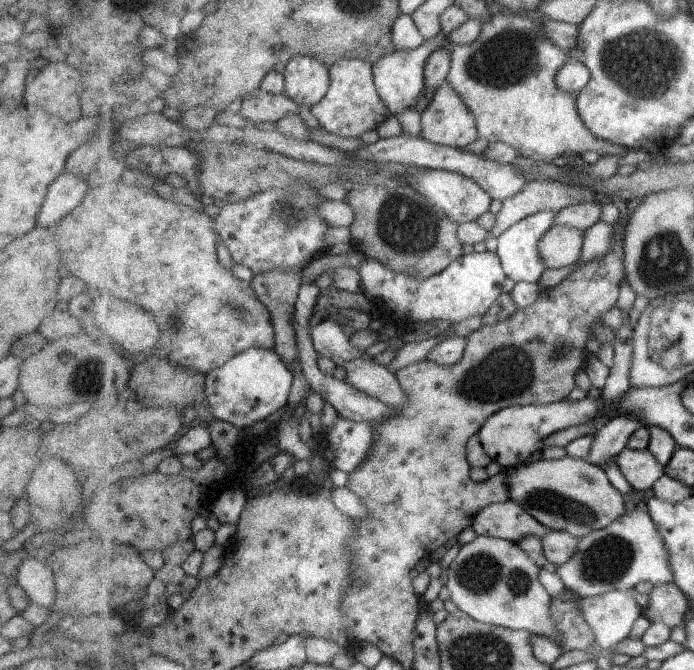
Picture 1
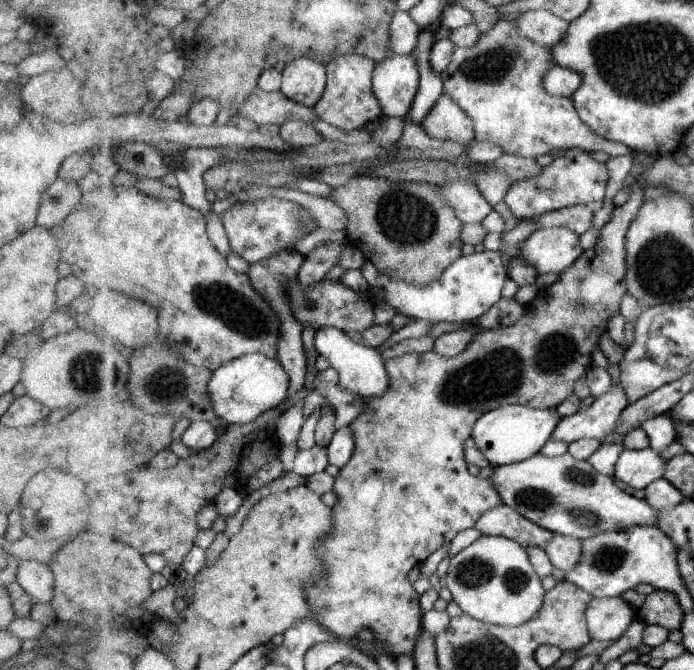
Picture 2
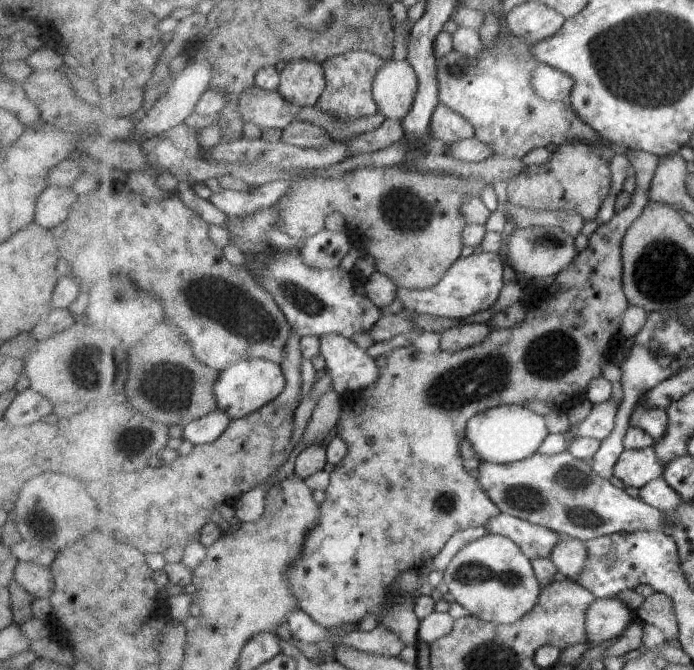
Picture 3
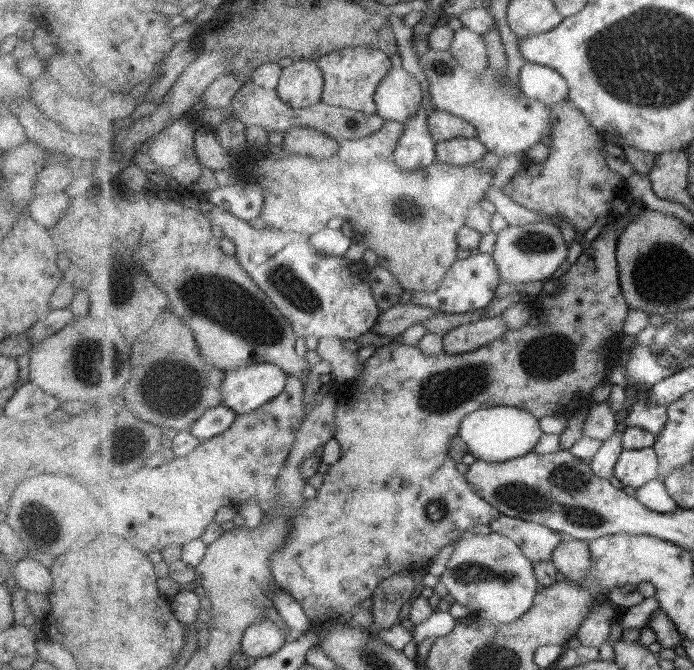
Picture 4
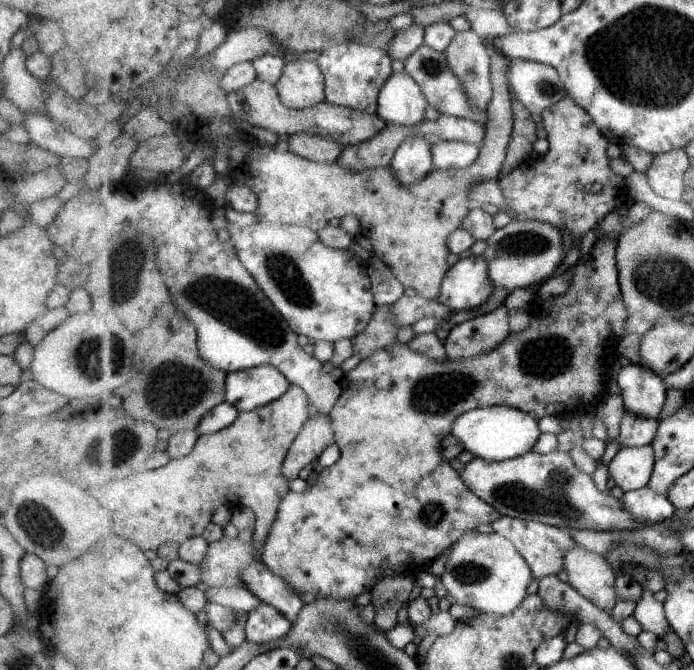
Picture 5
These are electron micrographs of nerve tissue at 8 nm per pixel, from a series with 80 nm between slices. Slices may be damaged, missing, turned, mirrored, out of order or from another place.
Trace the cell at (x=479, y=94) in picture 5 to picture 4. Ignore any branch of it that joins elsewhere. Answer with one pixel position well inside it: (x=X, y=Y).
(x=469, y=47)

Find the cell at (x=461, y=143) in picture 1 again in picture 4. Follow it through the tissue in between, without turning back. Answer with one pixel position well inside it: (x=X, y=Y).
(x=444, y=126)

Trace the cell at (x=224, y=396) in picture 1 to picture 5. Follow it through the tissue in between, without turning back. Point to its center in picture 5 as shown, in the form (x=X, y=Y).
(x=248, y=390)

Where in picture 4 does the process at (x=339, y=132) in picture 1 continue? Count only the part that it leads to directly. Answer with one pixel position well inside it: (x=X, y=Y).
(x=352, y=75)

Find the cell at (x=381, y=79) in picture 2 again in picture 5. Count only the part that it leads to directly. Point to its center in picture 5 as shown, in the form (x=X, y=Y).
(x=401, y=102)

